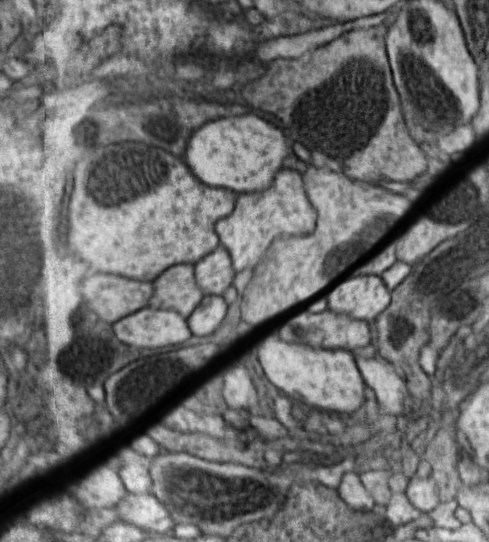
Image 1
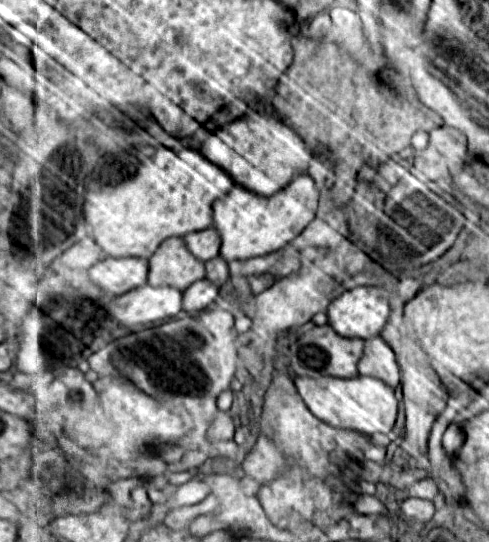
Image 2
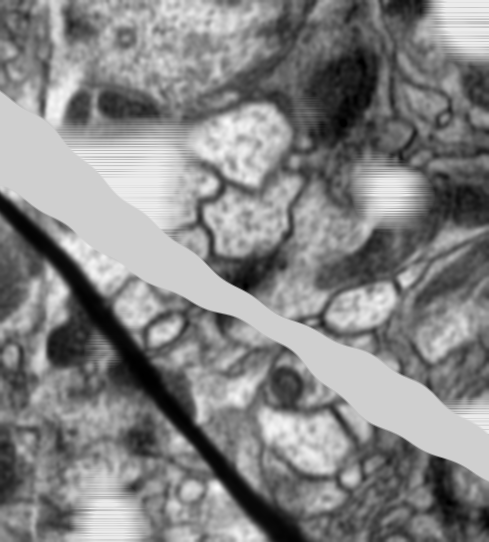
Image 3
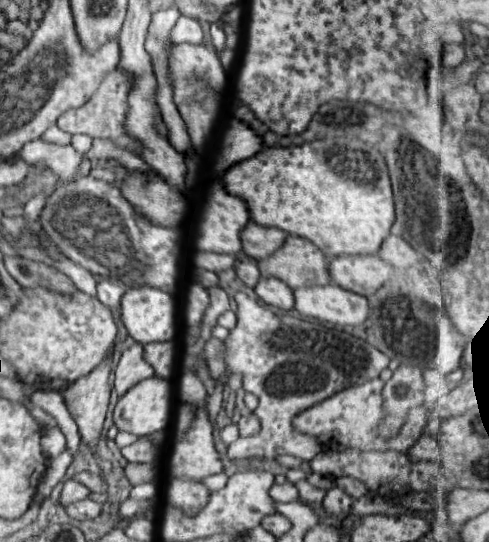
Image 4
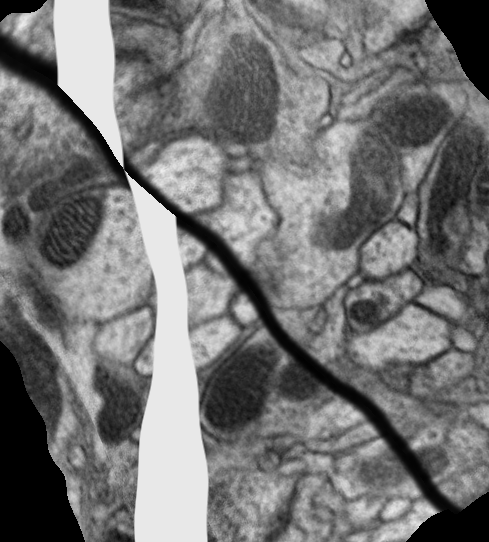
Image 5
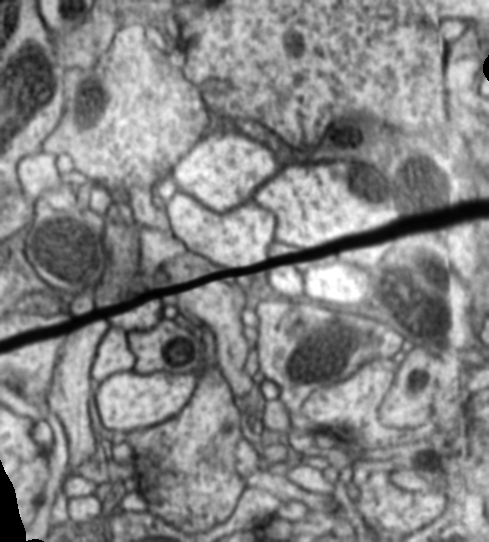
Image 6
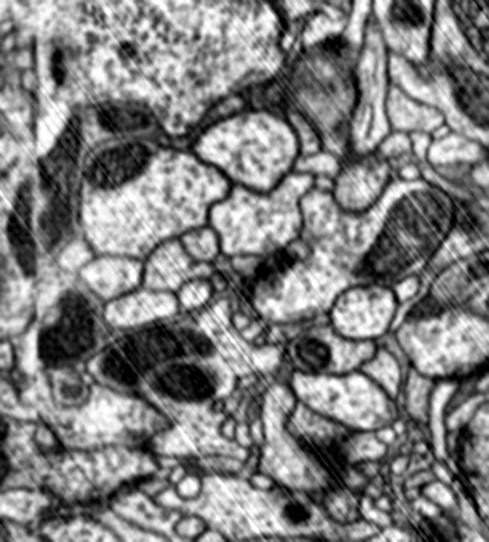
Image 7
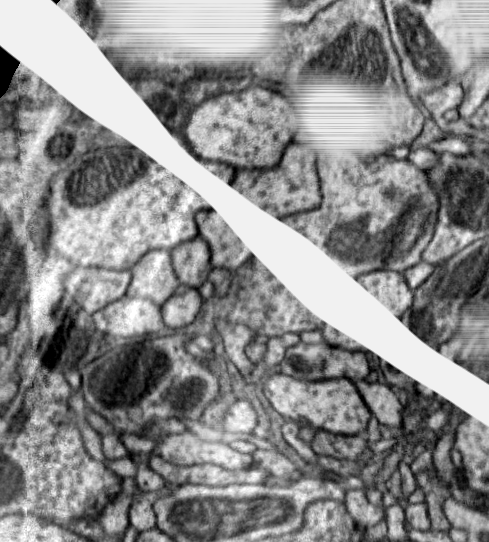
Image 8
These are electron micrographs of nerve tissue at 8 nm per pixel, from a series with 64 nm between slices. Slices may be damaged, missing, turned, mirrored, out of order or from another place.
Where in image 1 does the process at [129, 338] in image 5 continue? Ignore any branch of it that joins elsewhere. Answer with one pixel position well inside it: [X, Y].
[109, 297]

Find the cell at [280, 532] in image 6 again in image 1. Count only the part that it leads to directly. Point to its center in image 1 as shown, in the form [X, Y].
[187, 533]

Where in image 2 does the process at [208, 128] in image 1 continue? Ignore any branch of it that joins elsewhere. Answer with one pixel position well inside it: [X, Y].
[264, 156]

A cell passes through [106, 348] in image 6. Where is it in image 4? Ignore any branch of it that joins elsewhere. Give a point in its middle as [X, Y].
[131, 369]

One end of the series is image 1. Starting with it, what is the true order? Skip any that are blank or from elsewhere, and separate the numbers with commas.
1, 8, 5, 3, 7, 4, 2, 6

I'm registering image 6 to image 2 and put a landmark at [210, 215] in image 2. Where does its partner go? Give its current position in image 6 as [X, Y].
[278, 230]

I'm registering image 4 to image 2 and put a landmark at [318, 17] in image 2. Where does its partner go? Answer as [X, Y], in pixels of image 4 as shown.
[190, 20]

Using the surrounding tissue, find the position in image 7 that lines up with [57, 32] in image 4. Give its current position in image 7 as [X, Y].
[445, 30]

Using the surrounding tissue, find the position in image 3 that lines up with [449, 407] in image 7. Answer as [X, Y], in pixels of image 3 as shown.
[449, 395]

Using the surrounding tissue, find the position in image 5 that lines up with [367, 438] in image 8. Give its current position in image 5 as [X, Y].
[455, 347]

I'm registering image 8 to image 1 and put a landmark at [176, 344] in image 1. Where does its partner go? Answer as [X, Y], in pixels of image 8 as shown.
[150, 333]

